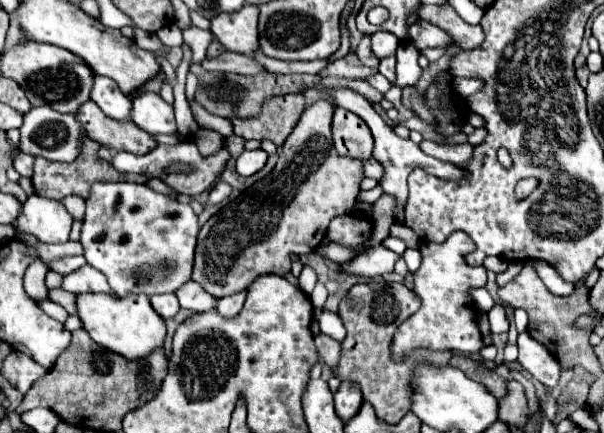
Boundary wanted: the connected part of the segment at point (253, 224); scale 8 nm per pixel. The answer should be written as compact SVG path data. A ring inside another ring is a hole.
M316 101L308 107L294 131L288 135L278 153L276 167L262 179L248 187L240 197L220 209L214 217L206 221L202 233L198 235L196 245L196 261L192 279L204 287L212 297L220 299L250 287L254 279L266 273L286 275L290 271L290 255L312 253L318 245L322 245L326 237L328 223L338 217L352 213L356 205L356 197L360 193L360 181L364 179L362 159L340 157L334 151L332 135L330 135L330 119L334 113L334 105L330 101Z

